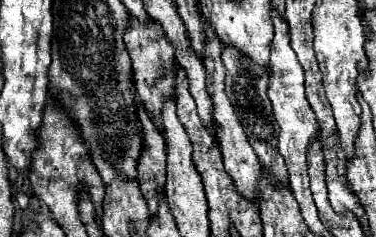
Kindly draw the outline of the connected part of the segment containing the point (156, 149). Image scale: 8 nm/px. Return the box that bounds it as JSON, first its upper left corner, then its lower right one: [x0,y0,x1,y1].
[137,107,165,215]

